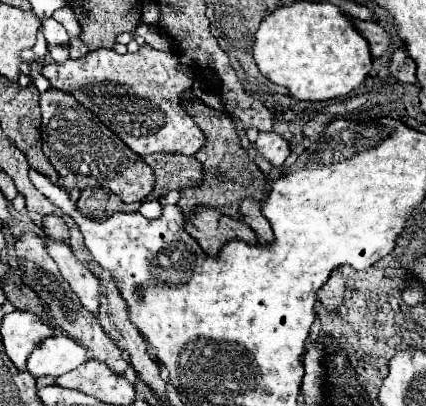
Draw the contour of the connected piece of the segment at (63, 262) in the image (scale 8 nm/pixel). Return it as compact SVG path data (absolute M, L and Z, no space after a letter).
M47 239L47 251L57 263L63 279L71 285L73 293L83 303L83 307L91 313L99 313L99 279L75 259L67 243L55 243Z

